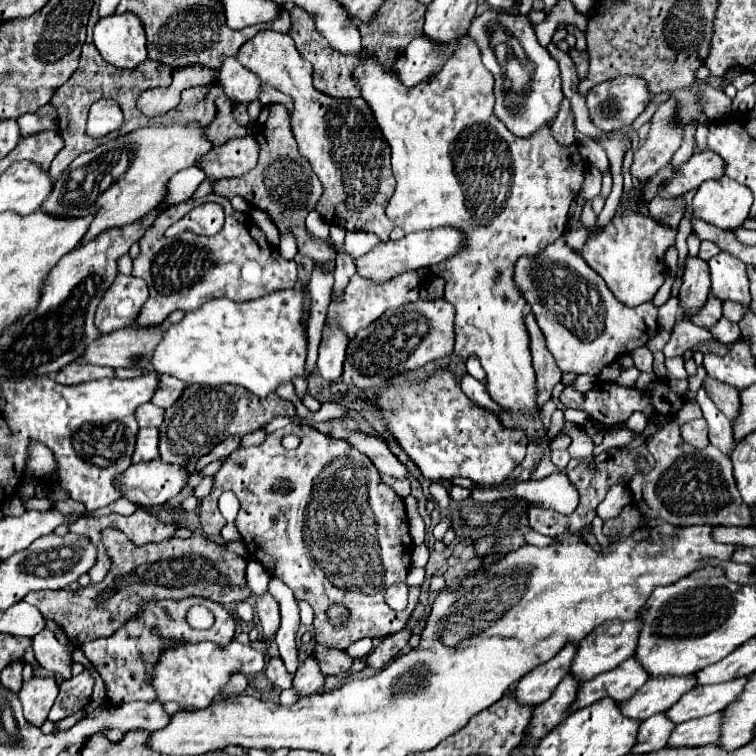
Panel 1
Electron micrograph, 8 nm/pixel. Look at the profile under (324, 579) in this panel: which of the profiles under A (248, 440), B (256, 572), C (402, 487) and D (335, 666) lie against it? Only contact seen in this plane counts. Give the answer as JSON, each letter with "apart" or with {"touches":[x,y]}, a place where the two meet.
{"A":{"touches":[256,445]},"B":{"touches":[261,563]},"C":{"touches":[390,487]},"D":{"touches":[330,648]}}

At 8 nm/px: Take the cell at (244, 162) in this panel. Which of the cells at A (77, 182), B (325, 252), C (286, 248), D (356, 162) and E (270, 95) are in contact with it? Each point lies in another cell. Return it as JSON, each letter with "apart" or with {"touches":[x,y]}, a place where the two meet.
{"A":{"touches":[203,156]},"B":{"touches":[249,170]},"C":"apart","D":"apart","E":"apart"}

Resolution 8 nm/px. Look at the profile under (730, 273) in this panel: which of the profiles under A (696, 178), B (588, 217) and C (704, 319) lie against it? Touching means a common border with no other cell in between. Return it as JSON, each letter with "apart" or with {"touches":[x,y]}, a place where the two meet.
{"A":"apart","B":"apart","C":{"touches":[716,296]}}

